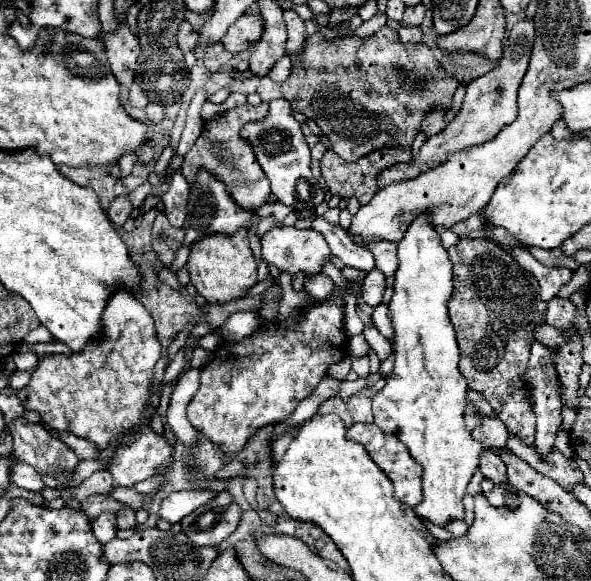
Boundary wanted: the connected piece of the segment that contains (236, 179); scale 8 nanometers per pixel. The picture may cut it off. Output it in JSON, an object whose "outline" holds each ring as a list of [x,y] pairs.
{"outline":[[[261,102],[259,106],[251,106],[251,104],[243,104],[239,108],[227,110],[211,120],[205,122],[201,136],[197,138],[195,146],[185,154],[185,162],[181,166],[183,176],[187,178],[187,184],[195,184],[195,176],[199,170],[211,172],[211,176],[215,174],[217,180],[225,182],[227,192],[231,194],[231,198],[243,208],[243,210],[257,210],[259,206],[267,204],[271,200],[271,186],[267,176],[263,176],[263,170],[259,168],[255,154],[251,152],[251,146],[247,142],[243,142],[243,138],[239,136],[239,130],[251,122],[251,120],[263,120],[267,116],[267,102]]]}

